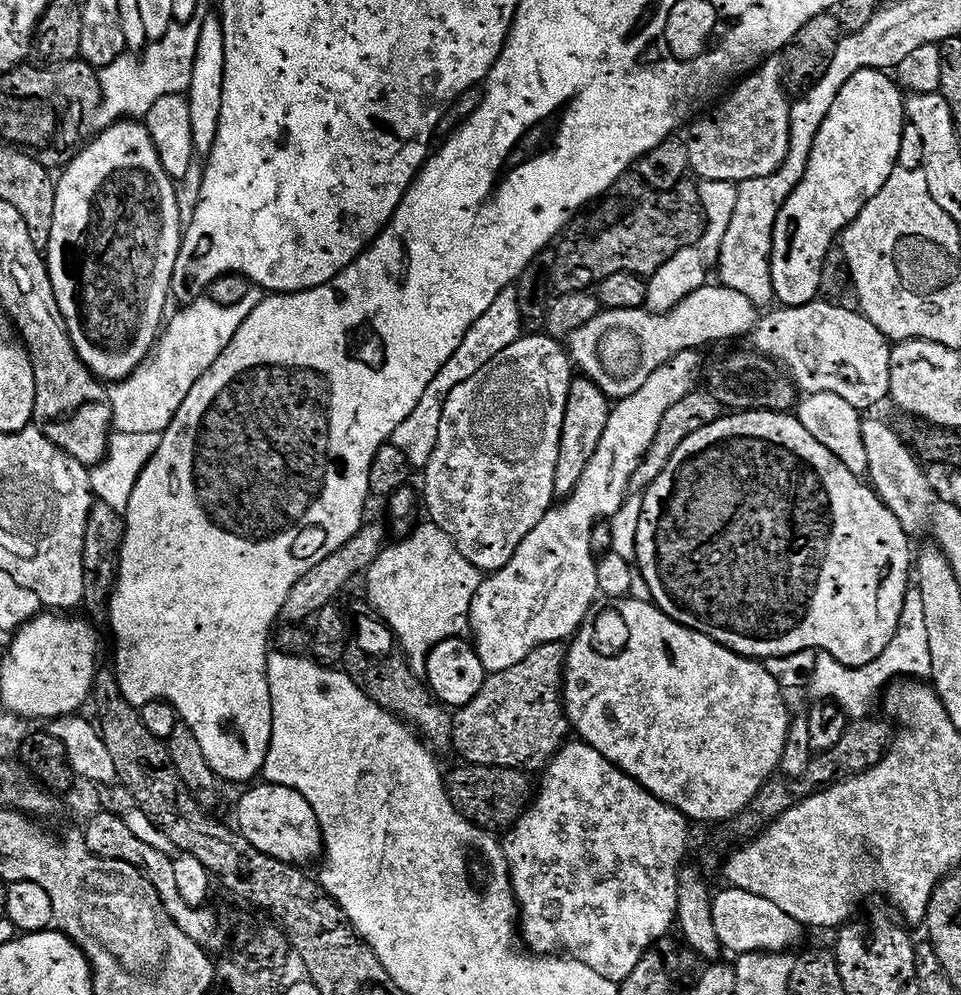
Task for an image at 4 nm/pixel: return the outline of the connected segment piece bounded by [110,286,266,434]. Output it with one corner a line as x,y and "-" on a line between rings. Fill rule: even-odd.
249,287
249,292
237,304
223,304
220,300
196,298
176,317
167,321
152,353
142,361
131,376
119,381
111,389
112,420
117,432
126,434
163,433
174,422
176,412
186,402
186,394
218,362
220,355
230,346
234,334
254,314
264,300
265,289

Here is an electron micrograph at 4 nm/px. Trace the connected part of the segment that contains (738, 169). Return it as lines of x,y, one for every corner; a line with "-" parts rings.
765,59
755,72
743,77
711,111
691,125
692,133
686,136
691,171
697,172
701,181
733,182
766,178
778,171
790,150
793,101
788,100
788,95
785,61

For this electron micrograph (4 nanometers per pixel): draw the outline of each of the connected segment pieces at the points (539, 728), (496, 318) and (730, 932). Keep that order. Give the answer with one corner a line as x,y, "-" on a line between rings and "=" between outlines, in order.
563,643
538,646
518,666
510,670
491,673
485,679
482,690
465,708
455,713
452,721
452,741
460,751
461,761
482,766
502,766
523,769
527,760
547,762
564,747
570,736
568,714
564,711
564,665
566,648
=
515,290
498,294
494,306
490,306
490,310
486,310
486,314
482,314
482,318
478,318
478,322
474,322
474,326
470,326
462,346
458,346
458,350
454,350
450,362
446,362
446,366
442,366
442,370
438,370
434,382
430,382
430,386
418,402
418,406
414,406
410,418
406,418
406,422
402,422
402,426
398,426
398,430
394,430
390,442
394,446
398,446
398,450
402,450
408,456
413,469
423,470
428,467
438,438
438,426
442,422
442,410
450,390
454,390
454,386
466,382
466,378
474,378
474,374
478,374
478,370
482,370
487,364
492,363
495,356
502,354
502,350
509,348
515,340
520,339
521,335
518,294
=
728,886
725,889
720,893
717,891
712,901
716,932
725,951
730,950
736,956
759,951
784,952
791,949
790,946
798,941
804,932
803,925
770,899
750,894
741,888

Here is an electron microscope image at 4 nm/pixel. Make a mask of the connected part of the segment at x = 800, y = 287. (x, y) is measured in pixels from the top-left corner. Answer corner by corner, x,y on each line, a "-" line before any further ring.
867,68
866,70
858,70
858,74
854,74
854,78
850,78
850,82
846,82
846,86
842,86
838,98
834,98
834,106
830,106
830,114
826,114
826,122
822,122
822,130
818,130
818,138
814,138
814,150
810,154
806,174
802,178
802,182
798,182
798,186
792,191
790,198
782,206
782,210
778,214
778,222
774,226
774,238
772,239
772,290
775,299
780,300
779,303
783,307
797,308
798,306
806,306
821,295
822,266
826,262
830,250
837,243
838,237
843,233
844,229
849,228
856,221
858,214
866,206
866,202
870,202
870,198
874,198
874,194
878,194
878,190
882,190
882,186
886,186
890,174
898,166
902,134
906,123
906,96
899,83
893,77
891,80
888,76
891,75
887,71
879,68

